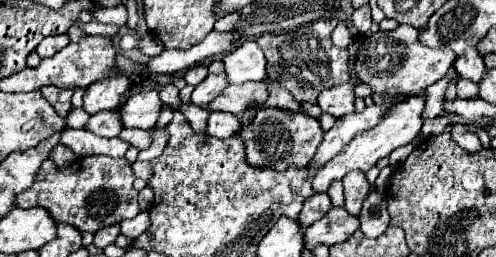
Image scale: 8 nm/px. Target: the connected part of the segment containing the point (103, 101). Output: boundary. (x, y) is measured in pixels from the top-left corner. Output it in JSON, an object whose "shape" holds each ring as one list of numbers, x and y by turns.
{"shape":[[116,75,112,79,96,81,96,83,92,83,92,87,88,87,84,91,82,109,88,115,100,113,100,111,112,111,112,109,120,107,128,89,130,89,130,81,124,75]]}

